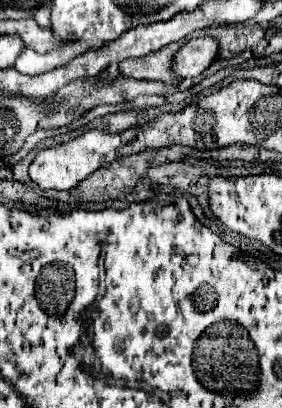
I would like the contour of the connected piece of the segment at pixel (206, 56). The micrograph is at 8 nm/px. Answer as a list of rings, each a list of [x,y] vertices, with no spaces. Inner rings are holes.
[[[201,36],[189,40],[175,56],[173,60],[173,70],[177,78],[187,78],[187,76],[199,76],[203,70],[211,66],[213,60],[219,56],[219,42],[211,36]]]

